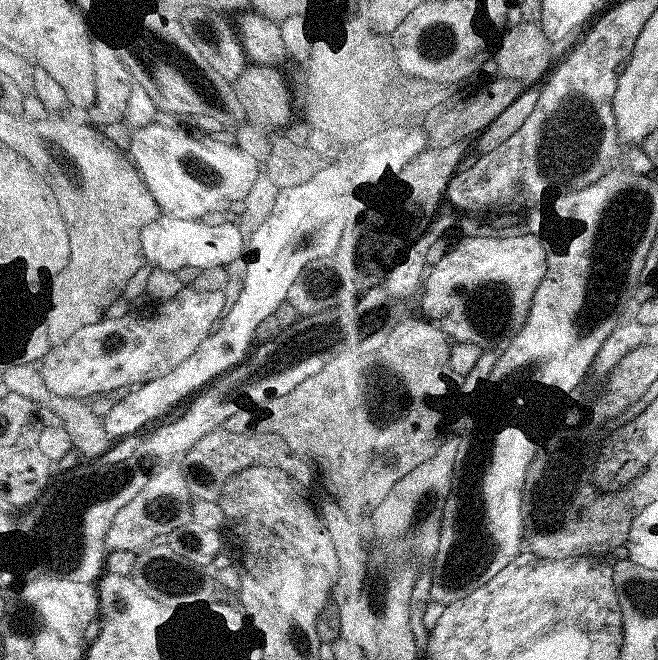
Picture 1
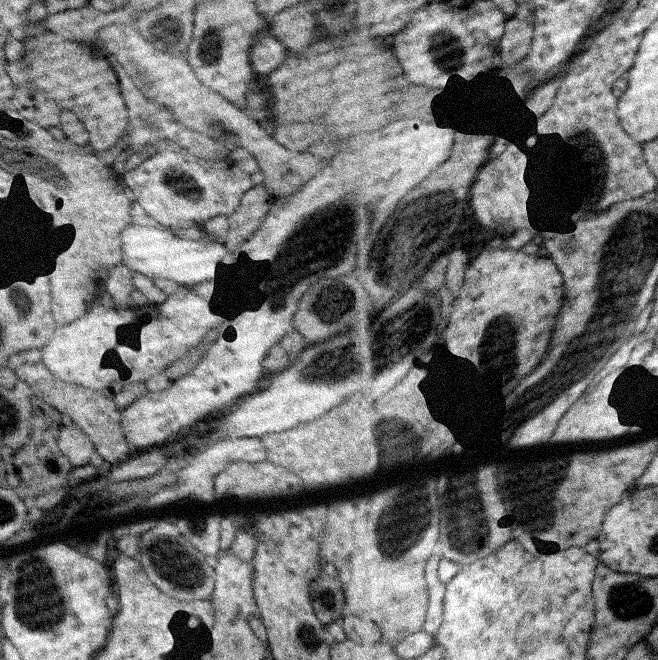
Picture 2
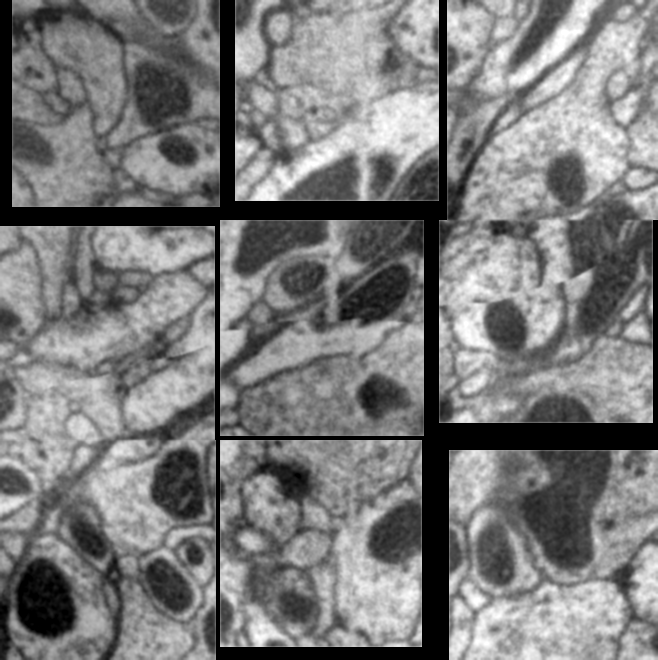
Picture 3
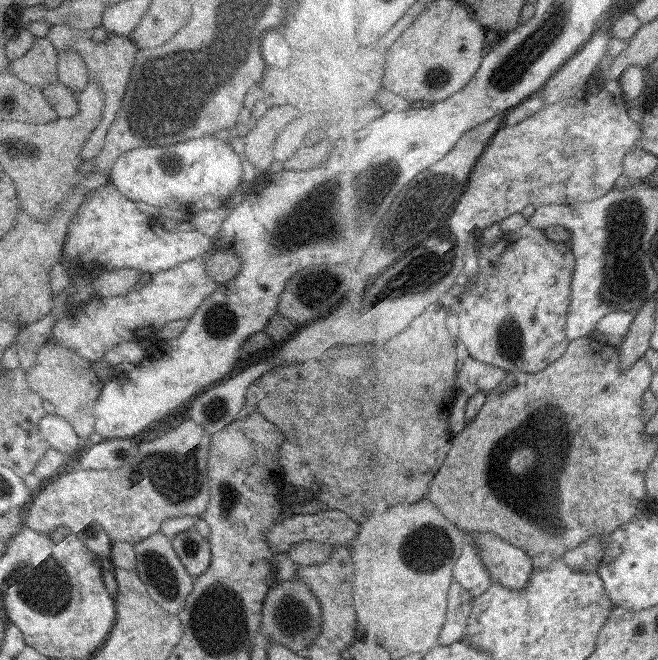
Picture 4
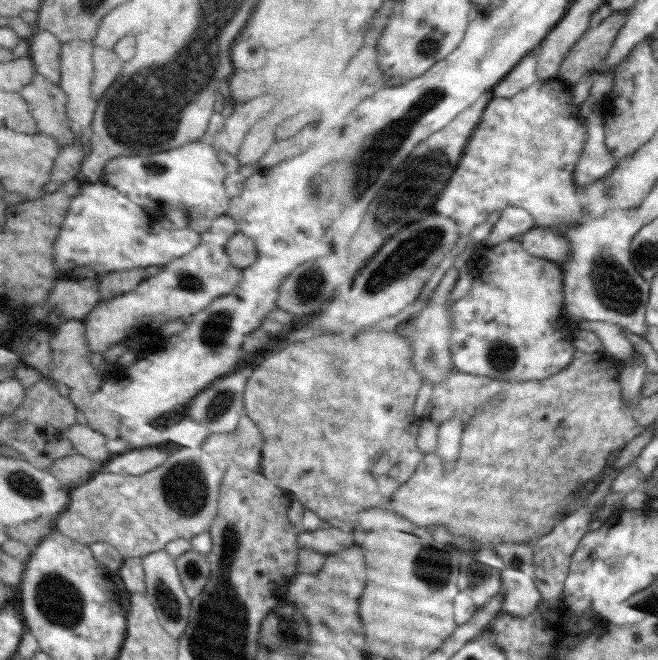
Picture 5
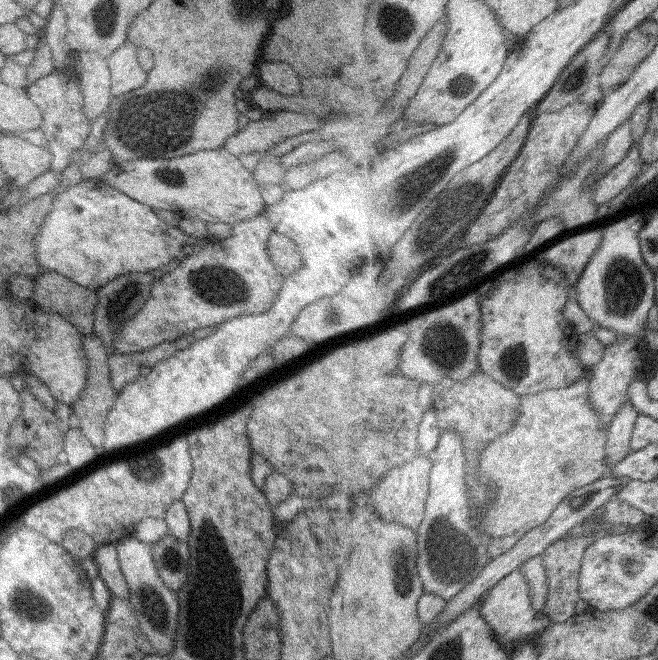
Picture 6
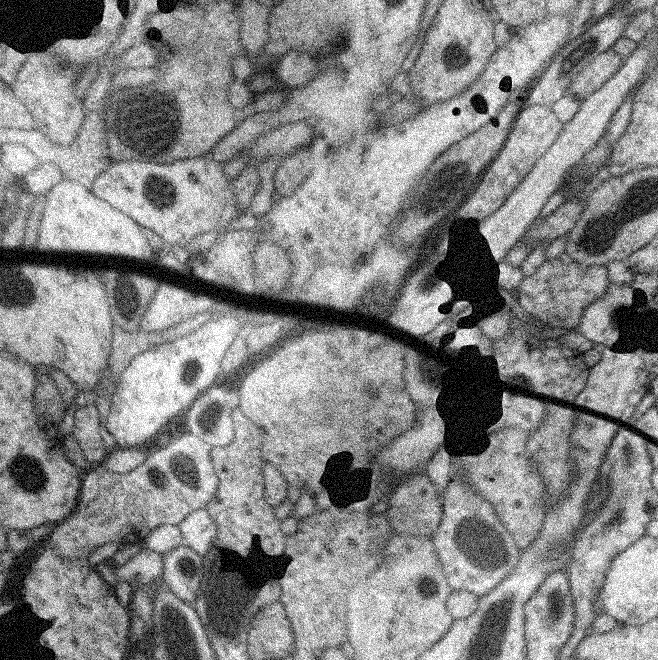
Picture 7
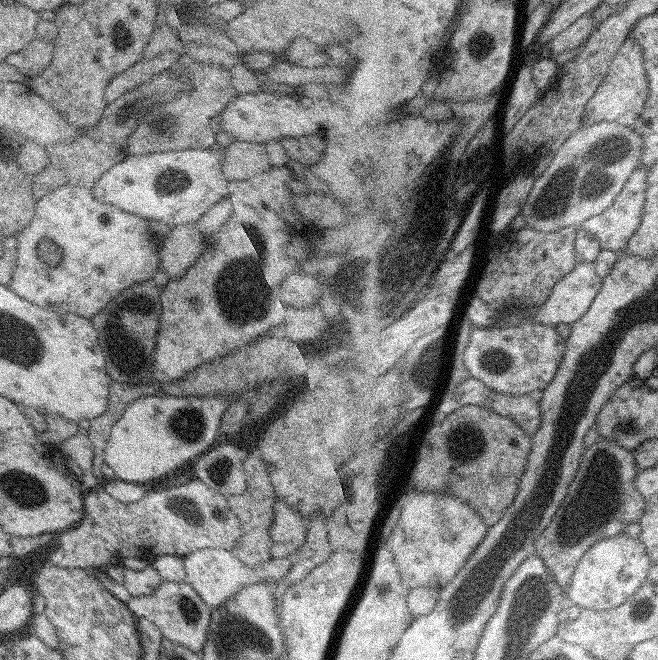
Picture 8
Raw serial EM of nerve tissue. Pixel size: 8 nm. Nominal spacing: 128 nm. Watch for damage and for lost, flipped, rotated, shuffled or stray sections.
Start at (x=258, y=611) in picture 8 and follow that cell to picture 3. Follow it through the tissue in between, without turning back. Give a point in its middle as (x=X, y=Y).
(x=230, y=451)

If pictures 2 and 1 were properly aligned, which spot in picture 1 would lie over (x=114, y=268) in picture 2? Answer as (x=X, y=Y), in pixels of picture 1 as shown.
(x=125, y=264)

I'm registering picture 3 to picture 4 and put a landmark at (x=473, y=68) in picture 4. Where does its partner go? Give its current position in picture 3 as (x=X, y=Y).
(x=480, y=53)

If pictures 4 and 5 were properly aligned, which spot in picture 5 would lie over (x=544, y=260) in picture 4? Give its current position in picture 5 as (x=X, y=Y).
(x=523, y=267)

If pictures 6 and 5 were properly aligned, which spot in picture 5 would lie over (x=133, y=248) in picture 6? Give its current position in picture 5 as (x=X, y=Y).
(x=123, y=246)

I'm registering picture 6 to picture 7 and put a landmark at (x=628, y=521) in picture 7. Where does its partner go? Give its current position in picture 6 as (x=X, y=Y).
(x=605, y=526)

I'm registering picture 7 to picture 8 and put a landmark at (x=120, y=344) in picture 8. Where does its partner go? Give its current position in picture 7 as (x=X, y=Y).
(x=125, y=297)

